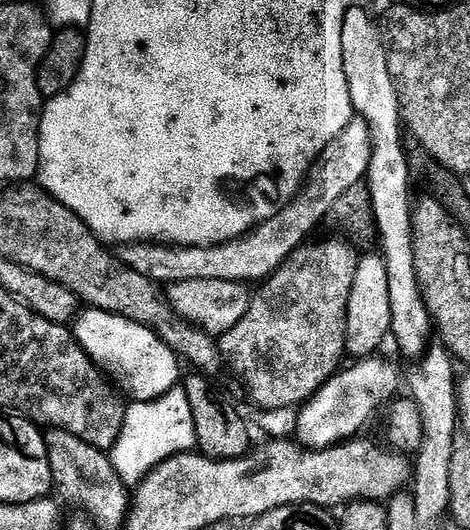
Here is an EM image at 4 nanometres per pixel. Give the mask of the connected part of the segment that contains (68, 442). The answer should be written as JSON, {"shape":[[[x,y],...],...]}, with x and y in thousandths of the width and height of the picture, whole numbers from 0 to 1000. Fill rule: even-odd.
{"shape":[[[121,808],[96,813],[94,843],[102,851],[117,934],[179,966],[264,966],[274,960],[274,926],[247,892],[236,862],[219,847],[196,843],[162,821]]]}

